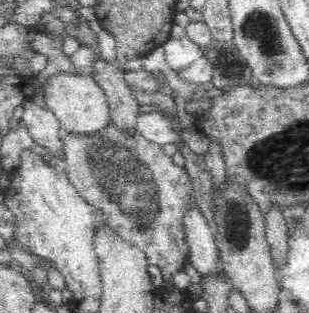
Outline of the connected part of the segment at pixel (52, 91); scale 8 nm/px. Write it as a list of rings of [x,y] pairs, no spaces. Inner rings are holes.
[[[59,72],[47,80],[47,84],[41,88],[37,84],[37,78],[32,74],[34,94],[53,114],[58,118],[62,132],[87,133],[103,130],[112,120],[111,107],[106,92],[91,76],[80,76],[69,72]]]

